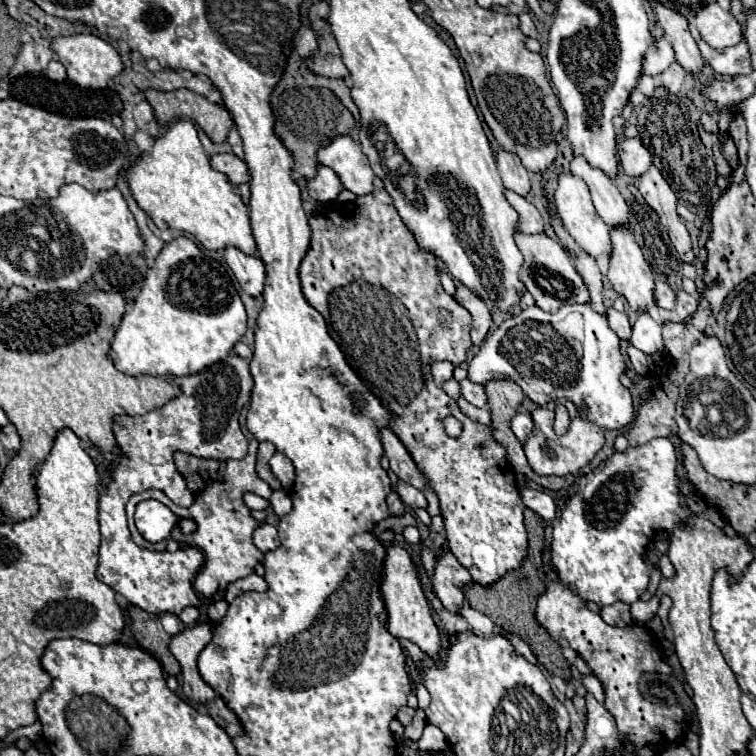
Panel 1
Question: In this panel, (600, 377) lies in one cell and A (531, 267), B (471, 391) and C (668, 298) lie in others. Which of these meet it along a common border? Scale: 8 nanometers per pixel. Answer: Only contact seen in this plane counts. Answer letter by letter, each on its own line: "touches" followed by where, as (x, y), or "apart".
A: touches (560, 308)
B: touches (474, 381)
C: apart

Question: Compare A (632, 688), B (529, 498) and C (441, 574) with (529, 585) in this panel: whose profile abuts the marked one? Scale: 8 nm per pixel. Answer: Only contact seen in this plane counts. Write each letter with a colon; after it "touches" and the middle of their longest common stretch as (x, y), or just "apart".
A: touches (541, 624)
B: touches (537, 514)
C: touches (463, 591)

